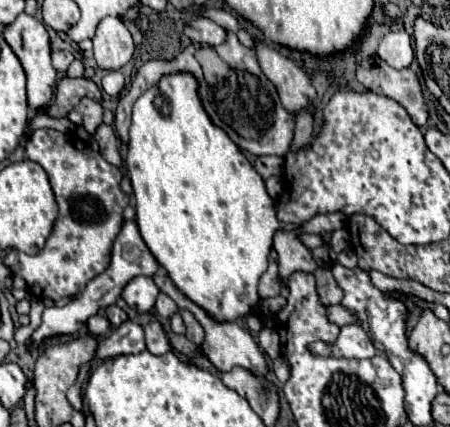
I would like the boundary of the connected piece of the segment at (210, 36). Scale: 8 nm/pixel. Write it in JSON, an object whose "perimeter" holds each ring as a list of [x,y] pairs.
{"perimeter":[[[195,18],[185,26],[185,36],[191,38],[191,42],[207,44],[207,46],[219,46],[225,40],[225,30],[211,22],[209,18]]]}

